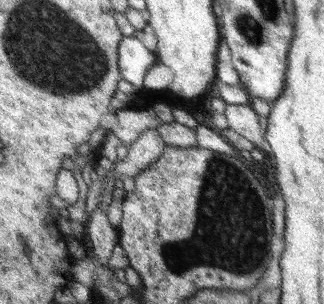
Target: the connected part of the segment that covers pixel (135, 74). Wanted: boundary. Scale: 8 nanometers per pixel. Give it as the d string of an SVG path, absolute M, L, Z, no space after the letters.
M126 37L121 43L121 69L124 79L143 92L146 73L157 63L155 53L148 50L138 37Z

